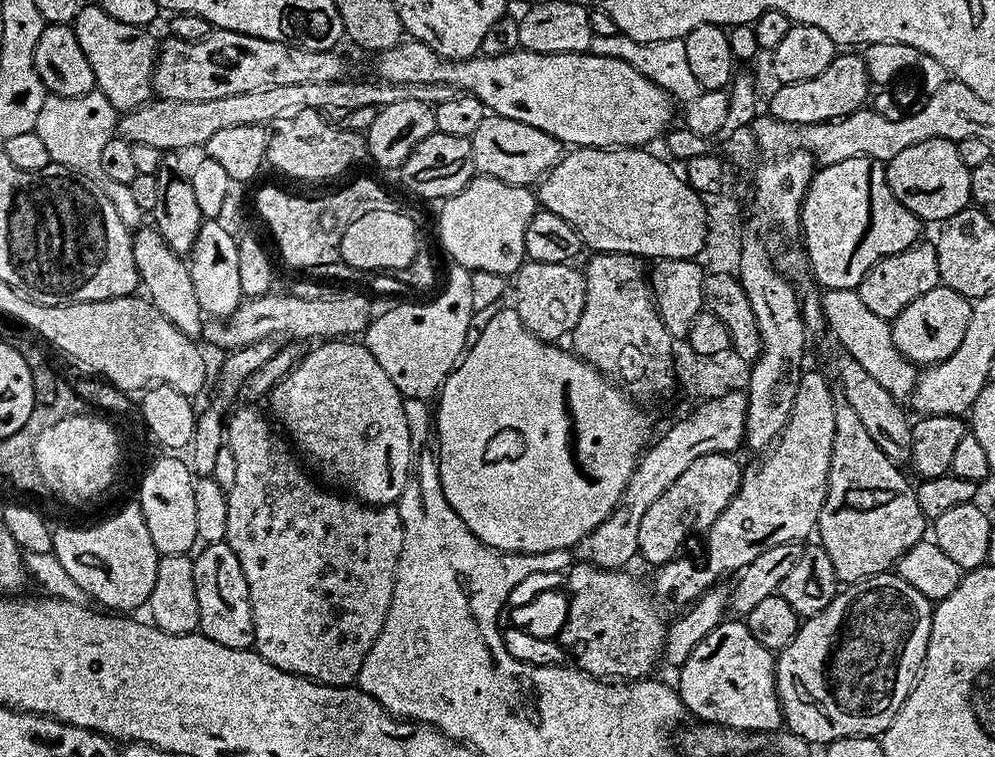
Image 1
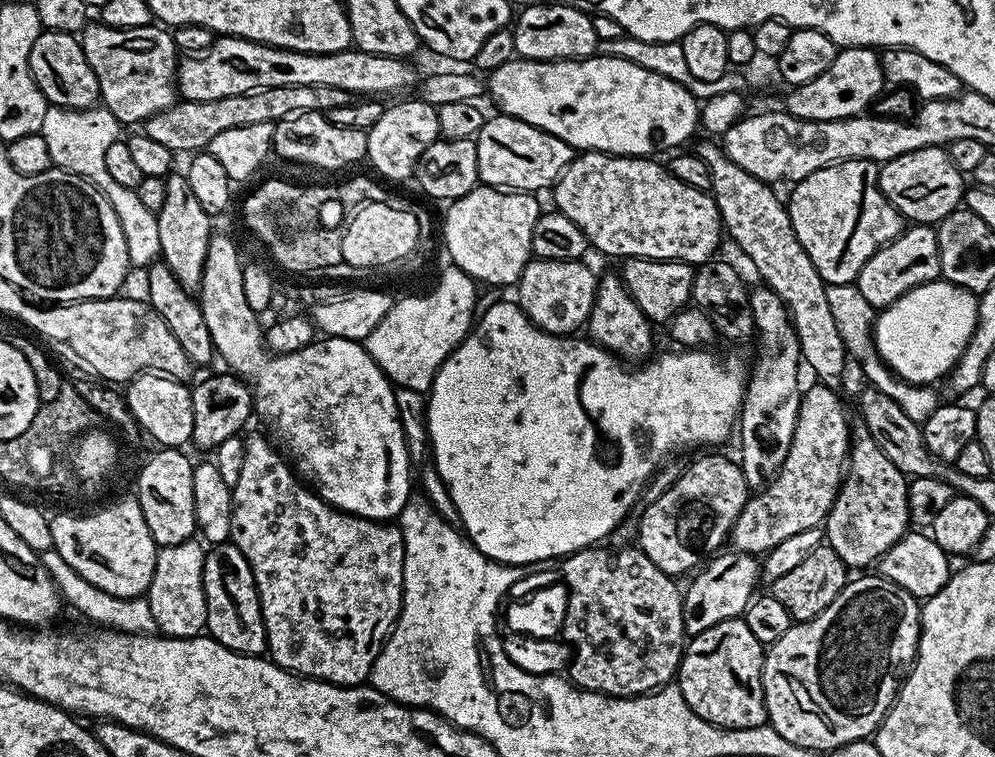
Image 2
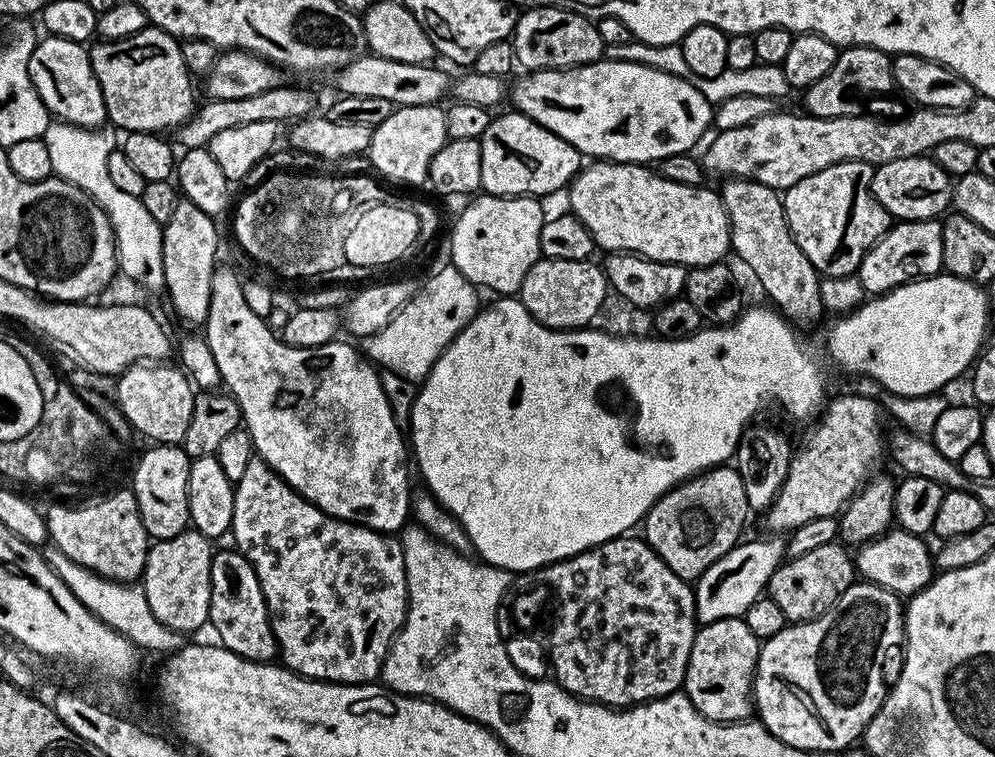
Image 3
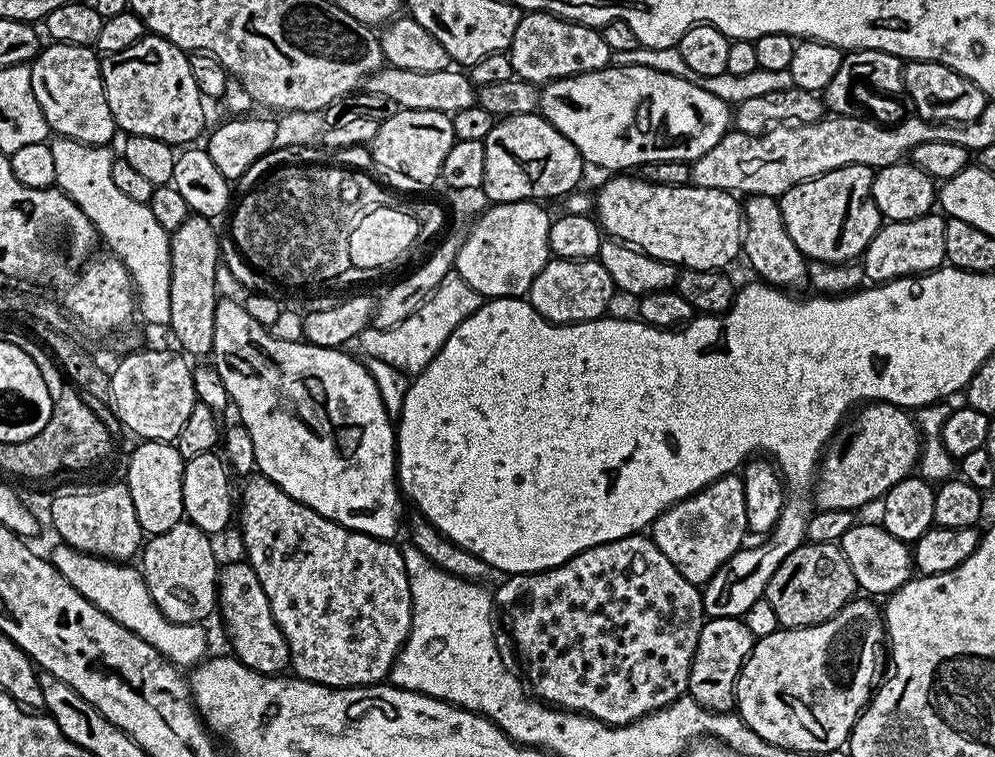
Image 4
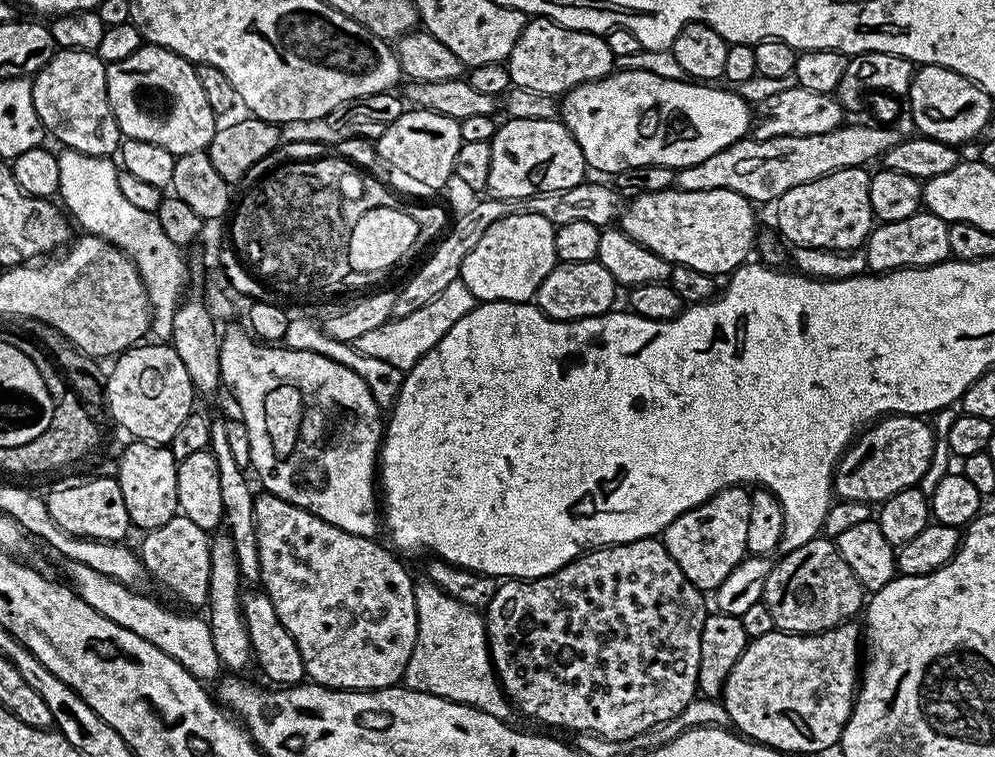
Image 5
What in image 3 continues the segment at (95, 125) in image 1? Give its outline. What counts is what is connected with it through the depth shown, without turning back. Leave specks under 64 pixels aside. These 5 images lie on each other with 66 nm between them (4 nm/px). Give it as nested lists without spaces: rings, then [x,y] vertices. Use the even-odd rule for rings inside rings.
[[[52,122],[49,123],[42,138],[46,142],[47,152],[50,153],[53,173],[61,180],[78,186],[110,218],[110,226],[116,239],[116,262],[122,276],[124,272],[126,279],[141,284],[148,292],[161,291],[164,288],[162,266],[164,229],[161,224],[154,222],[141,197],[118,190],[118,186],[110,178],[106,162],[110,162],[110,154],[118,148],[118,136],[116,140],[115,134],[117,135],[108,126],[83,128],[63,122]]]

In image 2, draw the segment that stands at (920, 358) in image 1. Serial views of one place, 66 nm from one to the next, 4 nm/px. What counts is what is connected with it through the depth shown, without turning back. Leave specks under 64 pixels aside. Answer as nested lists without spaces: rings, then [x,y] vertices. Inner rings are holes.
[[[943,278],[918,286],[874,320],[874,343],[880,359],[908,384],[932,386],[939,376],[947,377],[966,350],[976,329],[976,301],[973,293]]]

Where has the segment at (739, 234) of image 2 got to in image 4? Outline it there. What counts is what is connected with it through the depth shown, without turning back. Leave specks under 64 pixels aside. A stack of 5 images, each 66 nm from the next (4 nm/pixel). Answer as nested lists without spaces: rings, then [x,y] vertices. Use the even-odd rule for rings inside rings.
[[[748,196],[742,204],[742,256],[757,272],[763,283],[773,288],[800,290],[808,284],[809,261],[794,246],[794,238],[786,230],[786,222],[782,222],[780,201],[775,196]]]

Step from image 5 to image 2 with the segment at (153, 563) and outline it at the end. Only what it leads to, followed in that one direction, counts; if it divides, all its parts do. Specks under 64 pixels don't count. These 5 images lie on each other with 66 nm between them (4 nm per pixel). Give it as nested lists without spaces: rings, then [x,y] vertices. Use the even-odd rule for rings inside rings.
[[[196,538],[157,551],[154,578],[150,578],[146,599],[150,614],[154,614],[157,629],[165,636],[186,638],[201,635],[205,631],[206,594],[202,582],[205,551],[205,545]]]

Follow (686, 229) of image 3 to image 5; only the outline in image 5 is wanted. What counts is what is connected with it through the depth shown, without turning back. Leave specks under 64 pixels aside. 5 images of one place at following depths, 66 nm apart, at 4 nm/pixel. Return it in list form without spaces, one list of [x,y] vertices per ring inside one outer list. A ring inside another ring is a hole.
[[[734,190],[644,192],[640,196],[631,197],[623,205],[618,224],[631,240],[666,258],[669,264],[690,266],[690,270],[702,270],[707,276],[720,278],[735,272],[751,257],[748,256],[751,252],[753,255],[758,231],[756,232],[756,212],[752,208],[755,208],[753,201],[742,194],[734,194]]]

